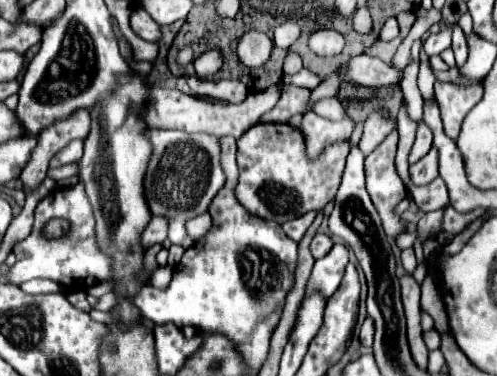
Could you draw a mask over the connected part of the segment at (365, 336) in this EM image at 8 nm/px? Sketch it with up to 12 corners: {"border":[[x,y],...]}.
{"border":[[370,317],[362,323],[360,341],[370,347],[374,337],[374,321]]}

